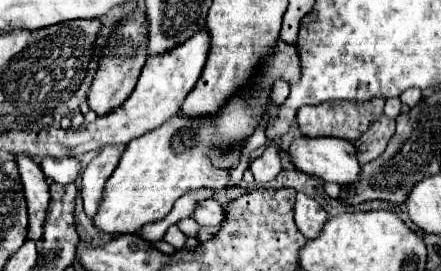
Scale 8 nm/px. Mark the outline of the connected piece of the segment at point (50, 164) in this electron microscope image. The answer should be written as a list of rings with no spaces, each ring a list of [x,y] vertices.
[[[44,158],[40,166],[44,174],[58,184],[70,184],[82,172],[82,166],[76,158]]]

